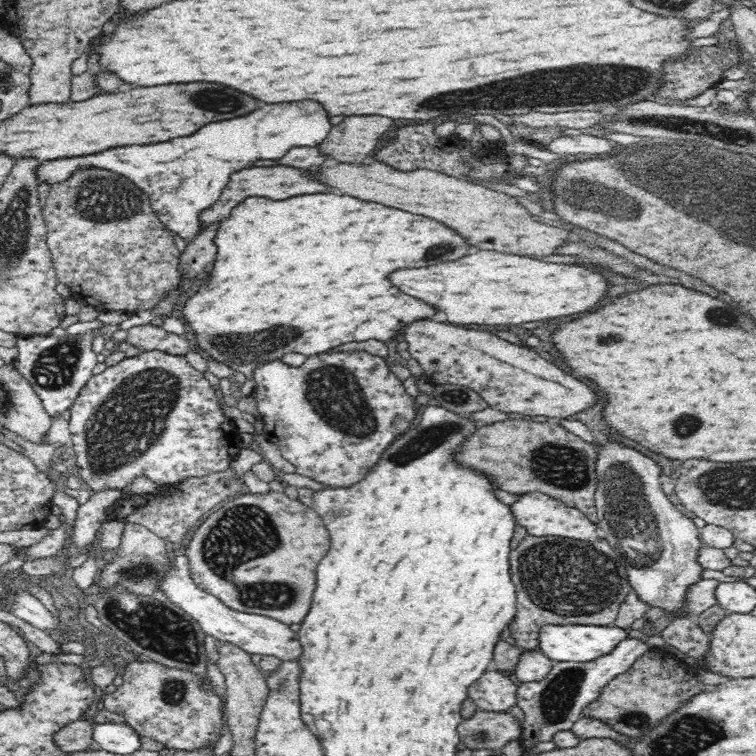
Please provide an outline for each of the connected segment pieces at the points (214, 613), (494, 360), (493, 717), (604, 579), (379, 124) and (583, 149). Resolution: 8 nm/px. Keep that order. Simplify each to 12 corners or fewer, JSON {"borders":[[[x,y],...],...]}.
{"borders":[[[185,554],[159,588],[218,643],[297,662],[299,632],[200,589]],[[424,318],[411,358],[508,414],[567,419],[598,396],[527,346]],[[477,710],[457,732],[470,750],[521,739],[509,712]],[[529,534],[509,561],[508,635],[606,626],[633,591],[622,556]],[[348,116],[318,150],[344,164],[374,152],[394,120]],[[580,134],[540,146],[556,154],[611,154],[619,144]]]}

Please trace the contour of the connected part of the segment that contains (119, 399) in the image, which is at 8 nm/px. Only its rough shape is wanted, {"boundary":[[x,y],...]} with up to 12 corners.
{"boundary":[[184,355],[125,357],[73,401],[94,492],[230,469],[243,441]]}

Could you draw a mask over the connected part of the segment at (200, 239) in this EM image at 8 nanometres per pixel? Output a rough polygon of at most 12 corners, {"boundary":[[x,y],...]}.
{"boundary":[[220,221],[209,224],[180,258],[180,280],[198,276],[216,258]]}

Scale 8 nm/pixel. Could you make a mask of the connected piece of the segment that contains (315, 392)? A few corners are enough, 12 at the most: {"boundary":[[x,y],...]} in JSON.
{"boundary":[[380,356],[253,372],[267,439],[296,473],[364,480],[415,398]]}

